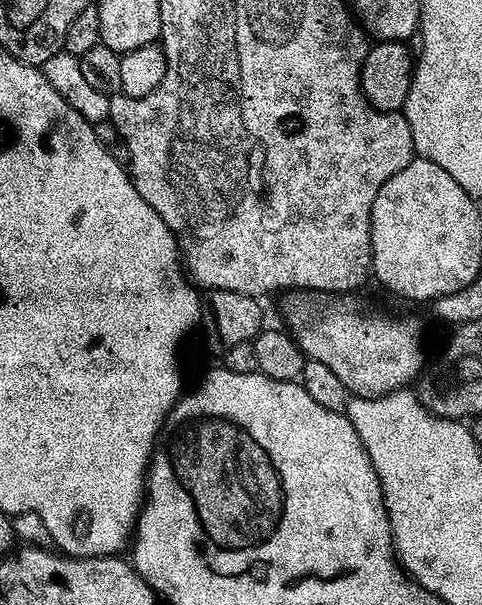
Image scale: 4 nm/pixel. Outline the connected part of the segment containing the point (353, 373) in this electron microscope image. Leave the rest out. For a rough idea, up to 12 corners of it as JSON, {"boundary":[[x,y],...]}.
{"boundary":[[298,291],[285,324],[353,396],[417,382],[412,322]]}

